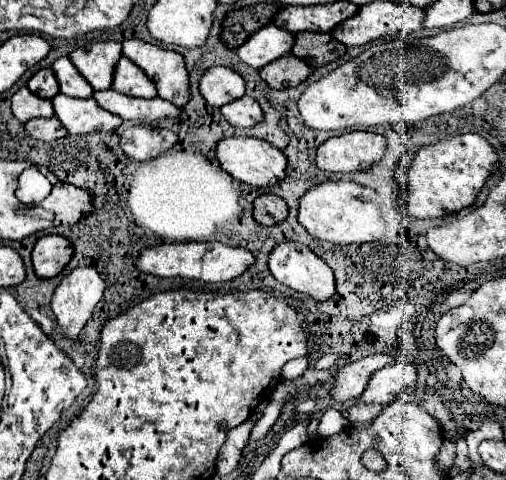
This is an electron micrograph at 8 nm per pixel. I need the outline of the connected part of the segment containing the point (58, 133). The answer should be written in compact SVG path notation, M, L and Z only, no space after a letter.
M32 118L24 124L26 132L42 142L50 142L50 140L58 140L62 136L66 136L66 128L58 122L58 118Z

